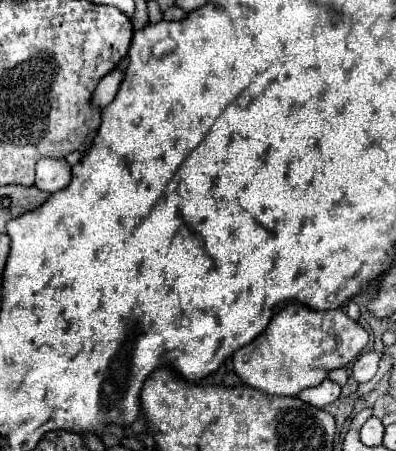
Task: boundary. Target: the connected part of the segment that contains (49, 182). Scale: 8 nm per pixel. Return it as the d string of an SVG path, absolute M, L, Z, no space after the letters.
M40 159L36 165L36 187L48 193L66 189L72 181L72 167L66 159Z

